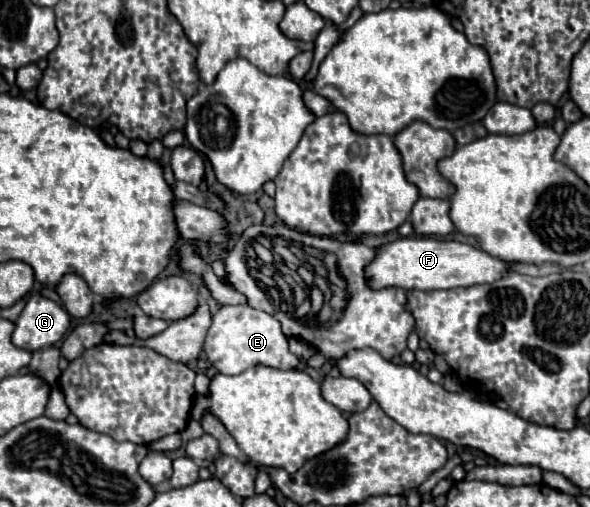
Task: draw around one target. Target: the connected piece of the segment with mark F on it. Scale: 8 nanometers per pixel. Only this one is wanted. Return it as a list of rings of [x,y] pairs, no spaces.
[[[401,237],[375,249],[373,261],[365,265],[367,285],[371,289],[451,289],[493,283],[507,273],[507,263],[493,259],[489,253],[459,241],[439,241],[433,237]]]

